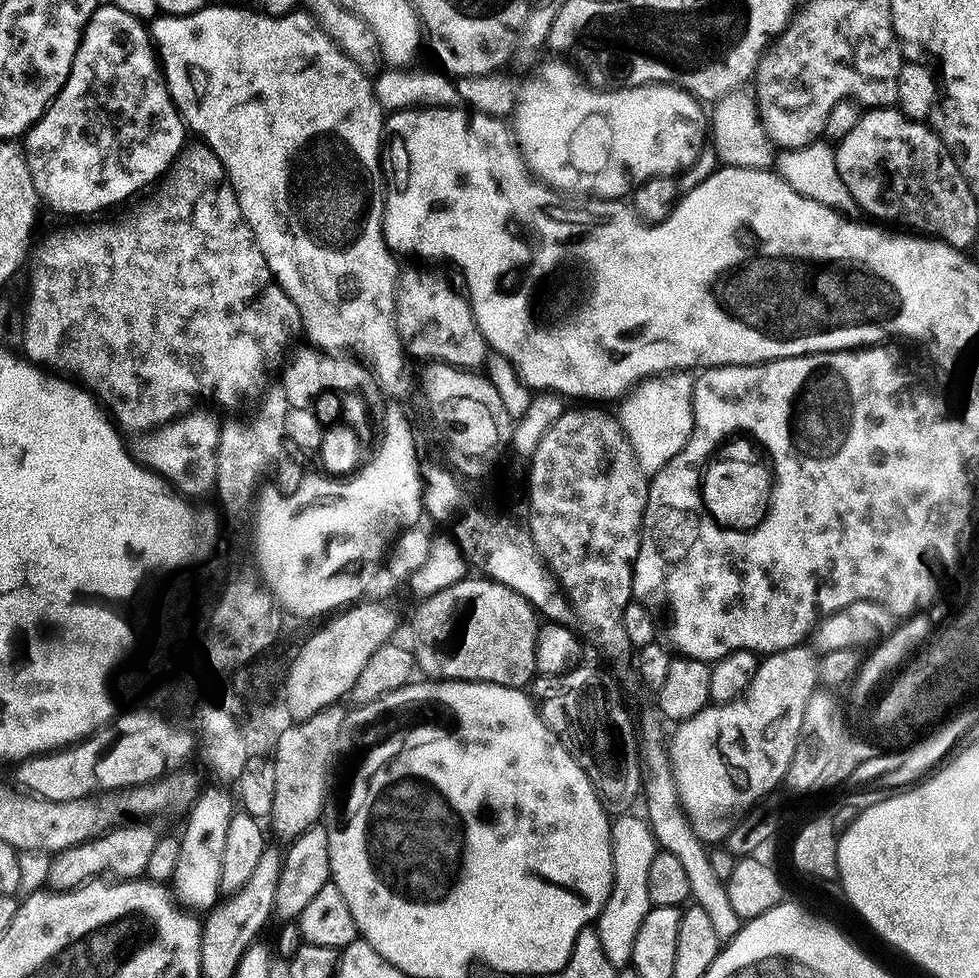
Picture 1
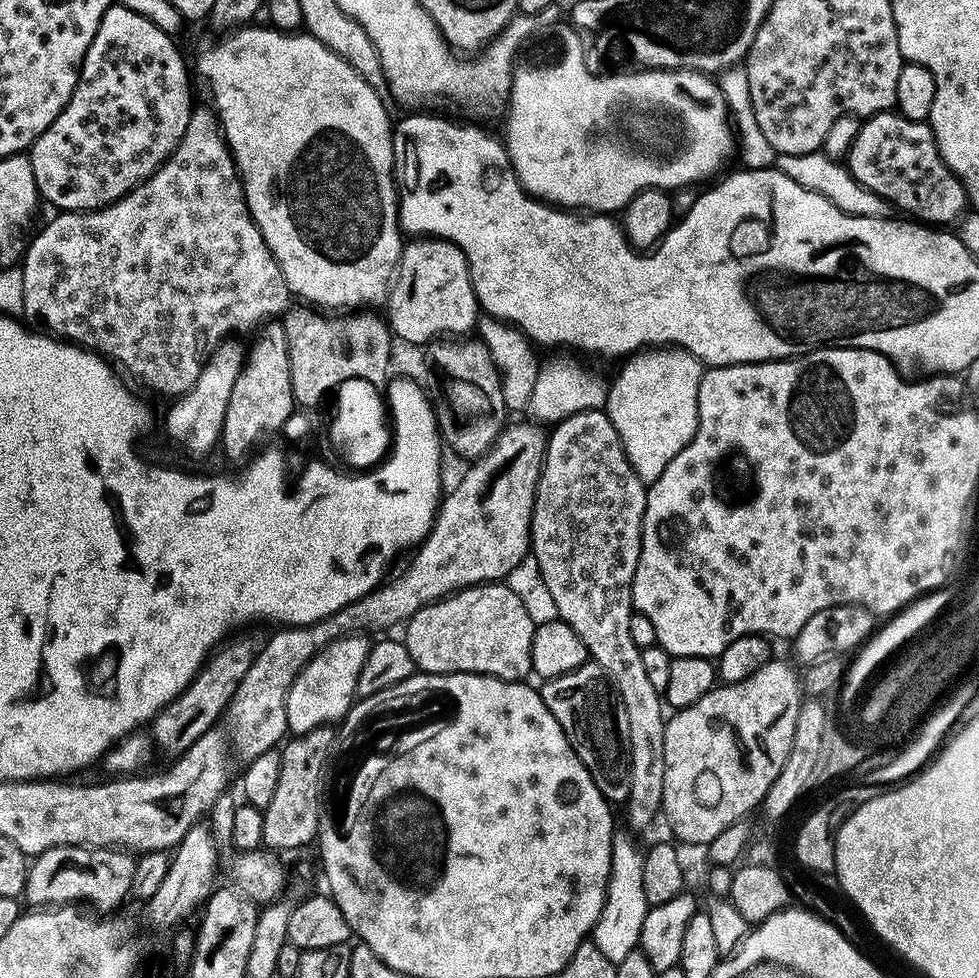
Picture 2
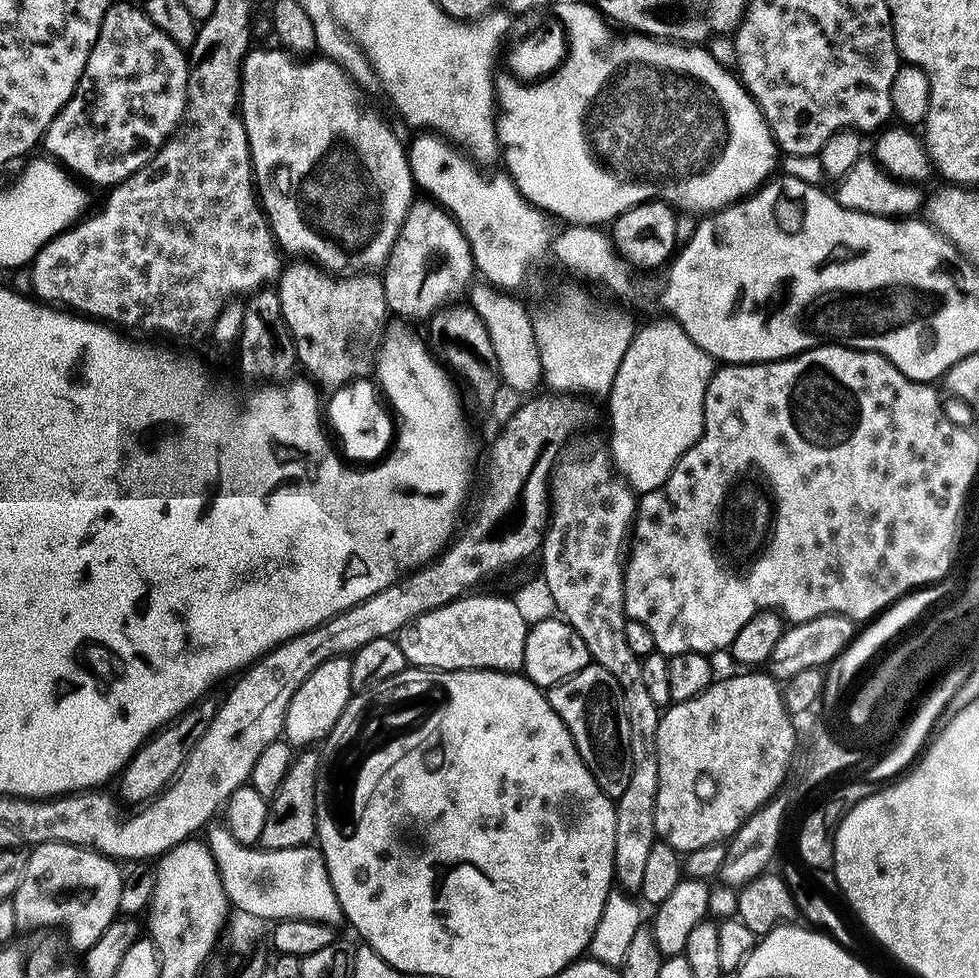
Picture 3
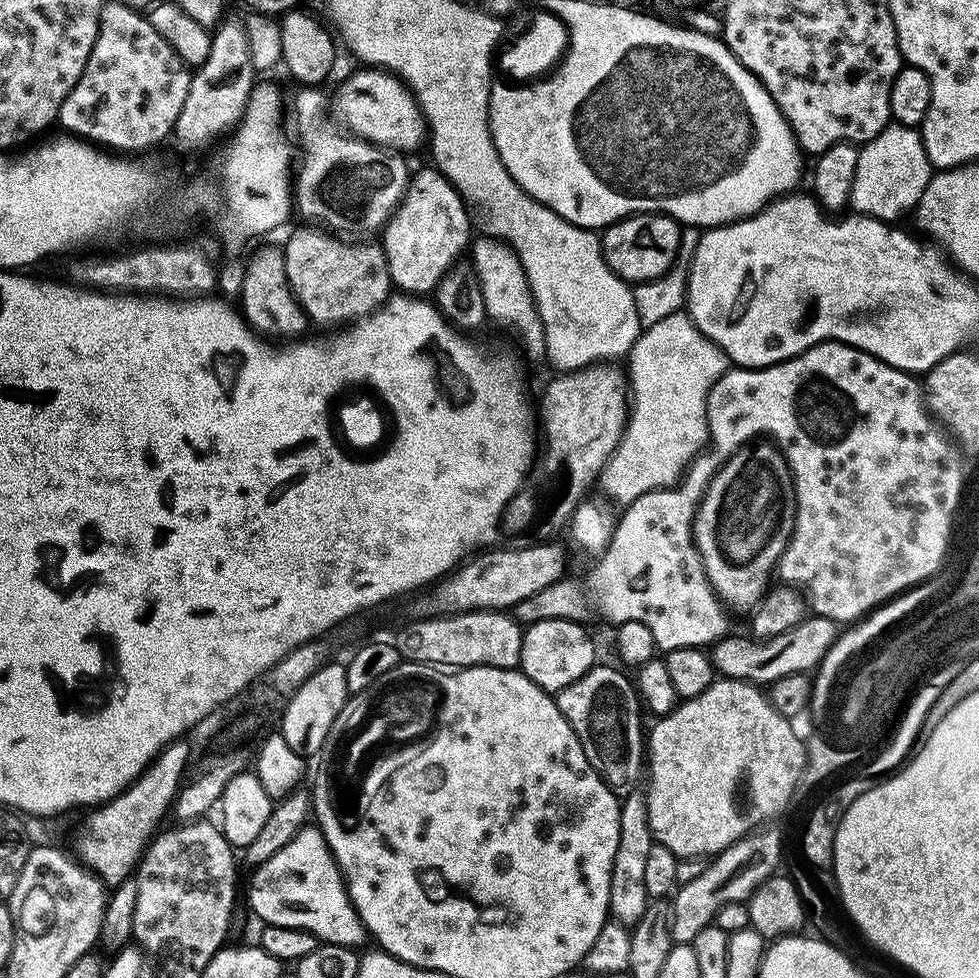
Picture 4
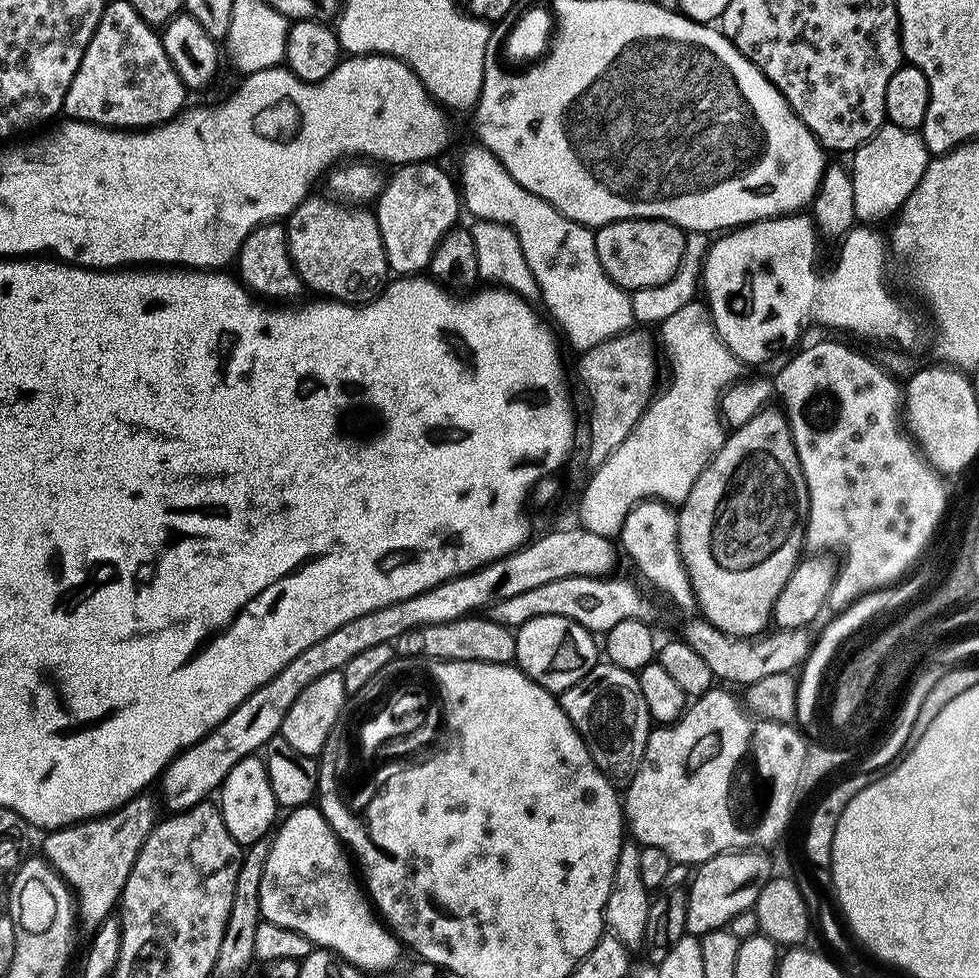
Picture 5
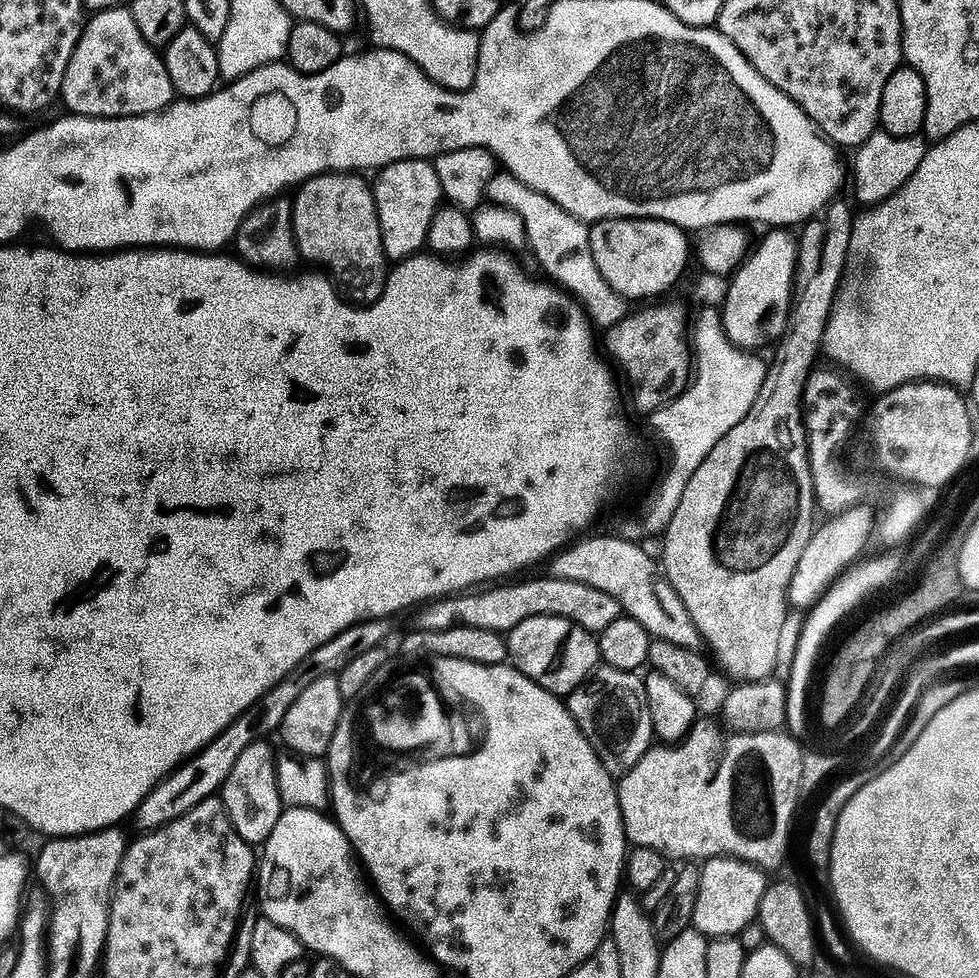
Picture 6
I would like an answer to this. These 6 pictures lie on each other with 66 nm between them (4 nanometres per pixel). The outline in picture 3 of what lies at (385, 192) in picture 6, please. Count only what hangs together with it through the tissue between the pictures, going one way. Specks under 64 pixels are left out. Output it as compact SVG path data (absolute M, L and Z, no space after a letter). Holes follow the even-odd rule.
M417 199L382 272L389 313L397 312L404 322L431 321L443 308L465 299L476 275L472 247L456 219L431 199Z

